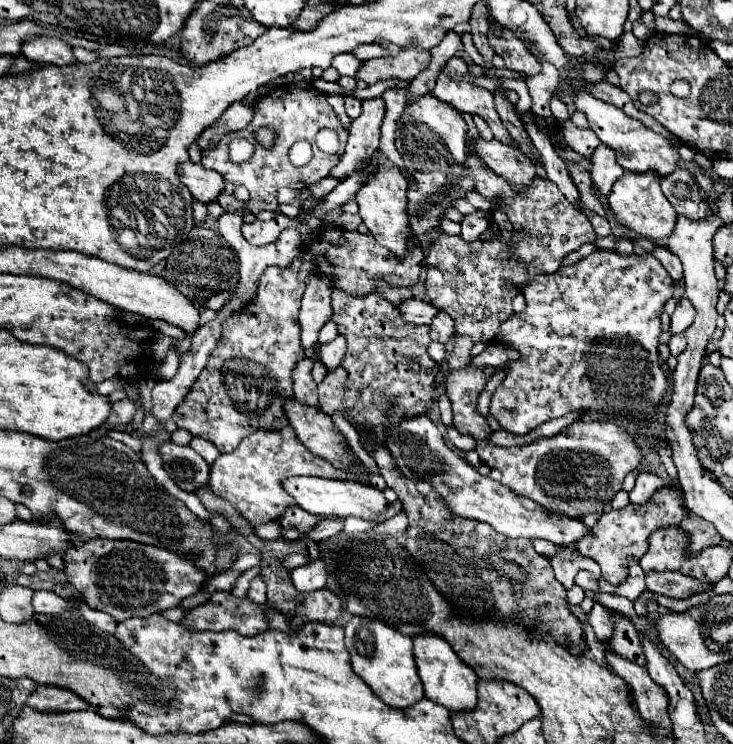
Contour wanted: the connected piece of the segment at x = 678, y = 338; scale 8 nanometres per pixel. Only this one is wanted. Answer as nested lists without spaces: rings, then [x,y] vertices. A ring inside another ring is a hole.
[[[684,333],[672,335],[672,339],[670,339],[668,347],[670,347],[670,353],[672,353],[674,357],[678,357],[678,355],[686,349],[686,335],[684,335]]]

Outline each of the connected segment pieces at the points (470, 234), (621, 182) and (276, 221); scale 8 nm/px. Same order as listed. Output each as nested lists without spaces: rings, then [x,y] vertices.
[[[476,211],[472,215],[466,215],[466,219],[462,221],[462,233],[460,237],[466,239],[468,243],[478,239],[478,235],[482,235],[482,231],[486,231],[486,227],[490,225],[490,215],[484,211]]]
[[[652,171],[648,173],[624,173],[612,187],[610,195],[606,197],[610,211],[614,213],[614,219],[628,227],[630,231],[652,239],[652,241],[660,241],[664,237],[668,237],[674,231],[674,223],[676,223],[676,211],[674,207],[668,203],[668,199],[664,197],[662,189],[660,189],[660,177]]]
[[[278,213],[274,219],[270,221],[252,221],[252,223],[244,223],[242,225],[242,235],[250,245],[268,245],[272,241],[278,239],[280,231],[286,227],[298,227],[298,219],[288,219],[286,215]]]

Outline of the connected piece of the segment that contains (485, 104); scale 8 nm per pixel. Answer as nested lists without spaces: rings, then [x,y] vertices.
[[[440,73],[432,95],[436,99],[444,101],[444,103],[454,105],[460,113],[470,113],[470,115],[476,113],[476,115],[480,115],[492,127],[492,133],[500,143],[512,145],[512,137],[504,129],[504,125],[500,121],[500,115],[496,113],[492,91],[486,91],[482,87],[476,87],[476,85],[460,81],[460,79],[452,81],[452,79],[448,79],[446,75]]]

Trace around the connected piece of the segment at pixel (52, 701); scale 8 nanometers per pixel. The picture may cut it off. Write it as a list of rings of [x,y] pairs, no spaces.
[[[40,685],[34,691],[34,695],[28,697],[28,705],[42,713],[68,713],[90,707],[82,697],[74,695],[72,691],[60,687],[46,687],[46,685]]]

